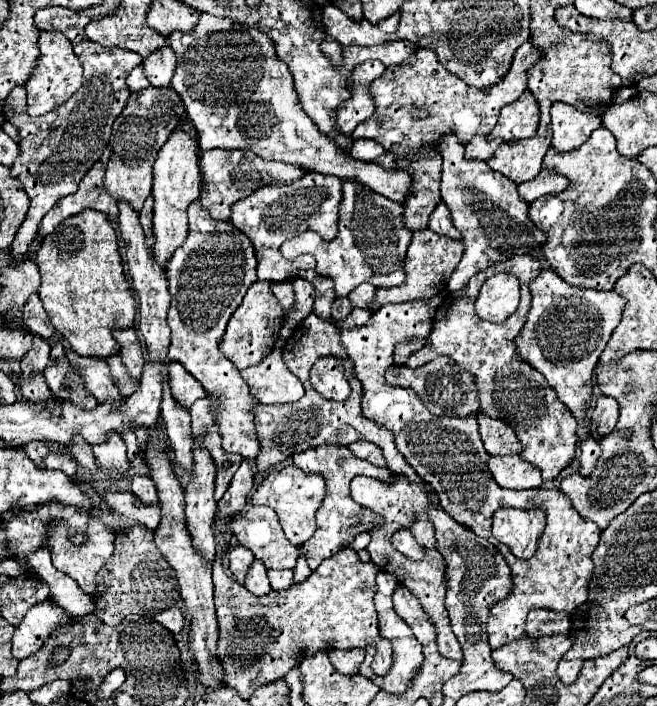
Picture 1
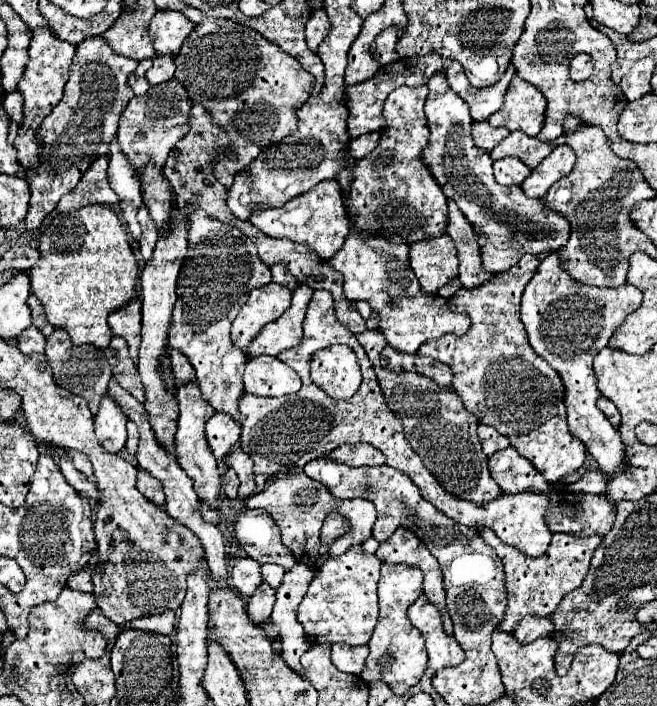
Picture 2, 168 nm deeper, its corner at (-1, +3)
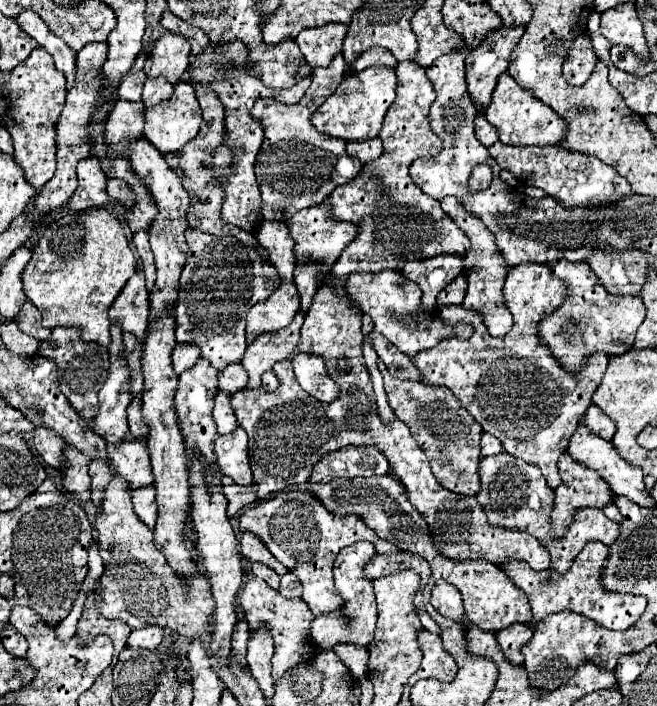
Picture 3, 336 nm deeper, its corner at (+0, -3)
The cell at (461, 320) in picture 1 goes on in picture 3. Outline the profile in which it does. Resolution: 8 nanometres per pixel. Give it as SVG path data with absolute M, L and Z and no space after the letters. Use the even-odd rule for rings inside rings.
M528 262L528 264L516 266L508 272L506 286L504 286L506 306L514 318L514 326L506 336L492 338L486 332L482 316L474 310L466 310L464 306L442 306L438 310L438 318L450 326L456 326L456 324L472 326L472 336L468 340L460 340L460 338L440 340L434 348L422 350L410 358L412 364L420 370L420 382L424 382L428 386L440 386L442 384L448 390L452 390L452 394L458 396L462 406L480 422L484 432L490 432L492 436L496 436L502 442L506 452L516 454L516 458L522 458L530 464L536 464L542 470L542 474L544 474L544 478L552 490L558 488L558 484L560 484L560 474L556 468L558 456L566 450L572 434L576 432L578 422L582 420L588 406L592 404L592 394L600 386L602 376L606 372L606 366L612 358L606 352L596 352L594 356L584 358L580 362L578 380L554 358L554 374L552 374L552 368L548 368L546 356L554 356L554 354L550 352L548 346L544 346L540 342L538 324L548 314L552 314L556 308L560 308L562 302L566 300L566 296L568 296L566 282L560 280L552 272L552 268L548 268L546 264L530 264Z

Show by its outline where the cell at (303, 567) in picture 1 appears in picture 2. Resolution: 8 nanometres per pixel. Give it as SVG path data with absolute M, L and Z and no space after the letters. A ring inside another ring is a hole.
M297 562L297 564L285 574L281 586L276 590L276 602L273 606L273 614L271 614L271 624L269 624L271 630L277 634L277 638L279 638L279 642L281 642L281 658L283 658L295 672L299 672L299 674L303 674L303 666L301 666L299 658L301 658L303 652L307 652L309 642L305 642L303 626L297 622L297 616L295 616L295 614L297 614L297 606L301 604L301 600L303 600L303 596L305 596L305 592L307 592L307 586L309 586L313 574L315 574L315 568L309 566L309 564L303 564L303 562Z

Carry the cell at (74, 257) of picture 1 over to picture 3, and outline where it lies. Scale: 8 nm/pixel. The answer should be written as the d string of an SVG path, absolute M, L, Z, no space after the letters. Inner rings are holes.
M104 208L70 212L42 230L22 274L28 300L40 310L42 326L78 326L82 340L110 344L108 310L136 272L136 258L122 224Z

